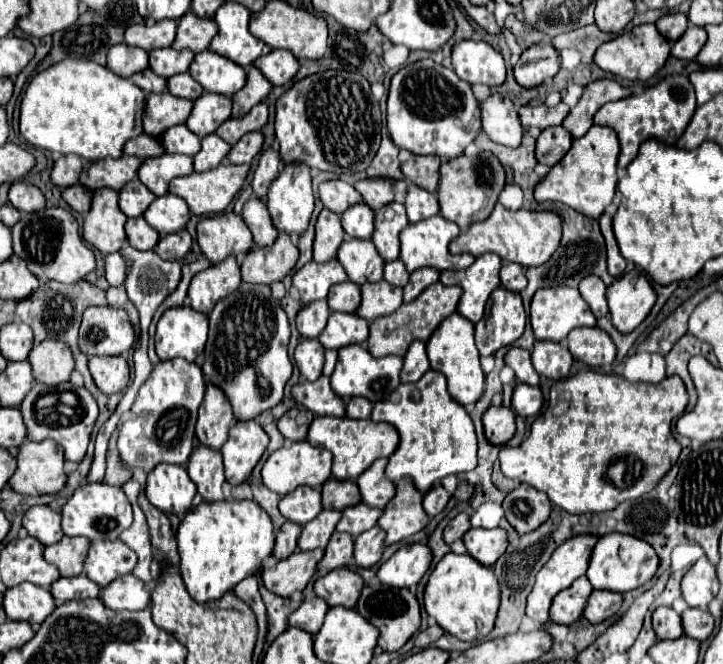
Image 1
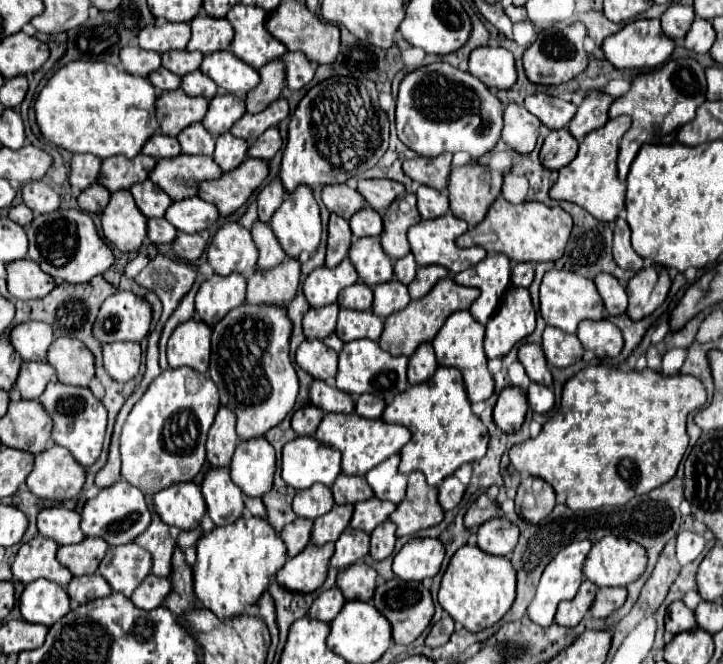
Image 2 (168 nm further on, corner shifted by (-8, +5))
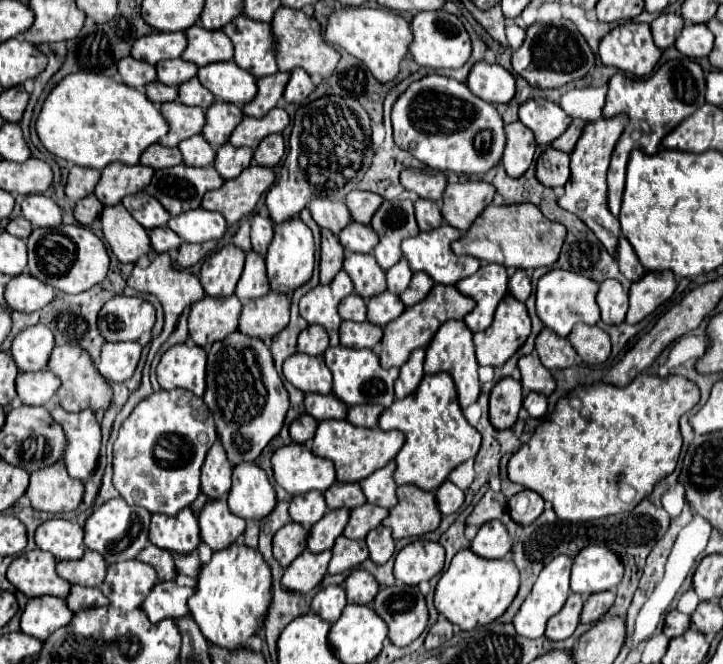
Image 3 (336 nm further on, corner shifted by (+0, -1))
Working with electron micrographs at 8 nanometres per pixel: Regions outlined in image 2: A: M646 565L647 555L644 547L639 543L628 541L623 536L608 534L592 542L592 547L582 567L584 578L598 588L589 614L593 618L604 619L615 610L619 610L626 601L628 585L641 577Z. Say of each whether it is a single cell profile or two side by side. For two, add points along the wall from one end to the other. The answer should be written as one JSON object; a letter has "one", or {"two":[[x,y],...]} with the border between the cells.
{"A":{"two":[[598,588],[602,586],[622,586],[626,588]]}}

